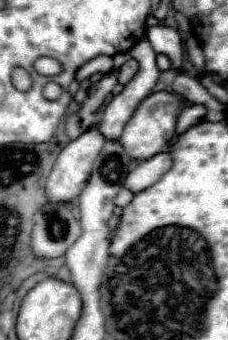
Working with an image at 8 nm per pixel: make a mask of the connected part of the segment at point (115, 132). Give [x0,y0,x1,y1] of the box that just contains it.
[100,39,160,139]

